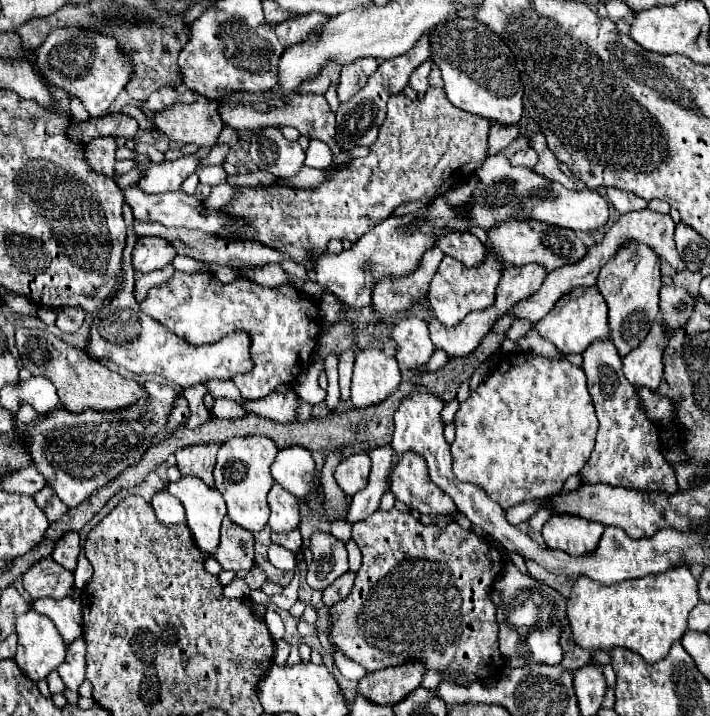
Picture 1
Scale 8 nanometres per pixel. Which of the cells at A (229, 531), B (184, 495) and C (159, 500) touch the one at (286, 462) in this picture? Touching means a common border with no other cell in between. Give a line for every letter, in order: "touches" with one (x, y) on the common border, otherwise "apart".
A: apart
B: apart
C: apart

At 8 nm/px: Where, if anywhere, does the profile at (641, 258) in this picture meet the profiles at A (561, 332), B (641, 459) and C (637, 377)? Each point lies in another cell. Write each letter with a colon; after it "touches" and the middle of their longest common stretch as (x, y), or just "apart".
A: touches (607, 310)
B: touches (616, 348)
C: touches (643, 338)

